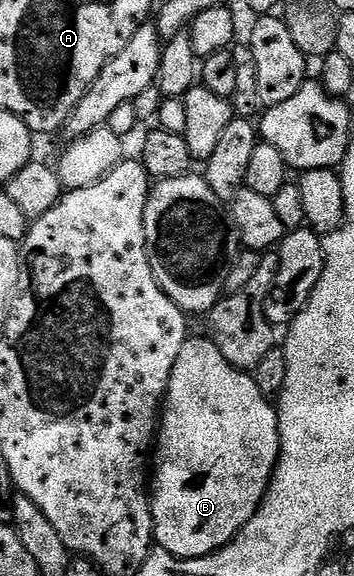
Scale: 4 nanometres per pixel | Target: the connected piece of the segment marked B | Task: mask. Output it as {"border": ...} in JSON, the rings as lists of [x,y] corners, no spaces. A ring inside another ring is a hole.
{"border":[[[192,336],[181,347],[181,355],[177,355],[177,363],[173,363],[173,371],[167,384],[167,395],[161,406],[161,420],[157,425],[157,448],[153,453],[153,488],[149,493],[151,518],[155,524],[154,544],[160,549],[169,551],[175,557],[204,557],[225,548],[258,511],[259,504],[267,494],[277,462],[279,462],[279,414],[276,406],[265,394],[261,393],[260,387],[250,372],[232,367],[229,359],[225,359],[225,355],[221,355],[219,348],[206,336]]]}

